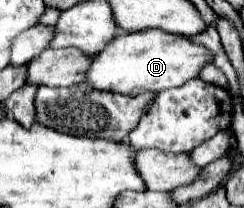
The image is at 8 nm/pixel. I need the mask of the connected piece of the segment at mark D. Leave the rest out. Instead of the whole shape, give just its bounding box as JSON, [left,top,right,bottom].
[85,31,211,95]

